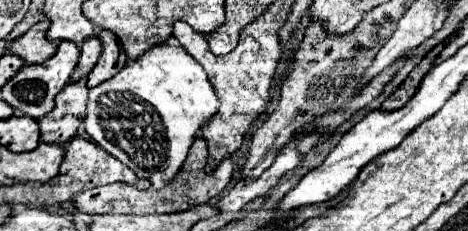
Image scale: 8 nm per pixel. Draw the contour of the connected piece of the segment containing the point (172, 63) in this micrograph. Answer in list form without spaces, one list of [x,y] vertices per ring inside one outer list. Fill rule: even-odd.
[[[100,32],[98,38],[102,40],[104,50],[102,50],[102,56],[100,56],[96,68],[88,74],[88,88],[92,88],[92,90],[90,90],[88,112],[86,112],[86,120],[84,120],[86,132],[92,138],[92,142],[96,142],[102,150],[106,150],[116,160],[120,160],[122,164],[132,168],[138,178],[146,178],[152,182],[152,186],[156,190],[162,190],[170,180],[174,180],[174,176],[182,168],[182,164],[188,156],[188,150],[190,150],[192,142],[196,140],[196,136],[200,134],[202,126],[218,112],[220,100],[218,100],[212,84],[208,82],[204,68],[182,46],[178,46],[178,42],[170,40],[168,44],[150,48],[138,60],[126,62],[126,52],[120,48],[120,44],[118,44],[116,36],[112,36],[112,32]]]

